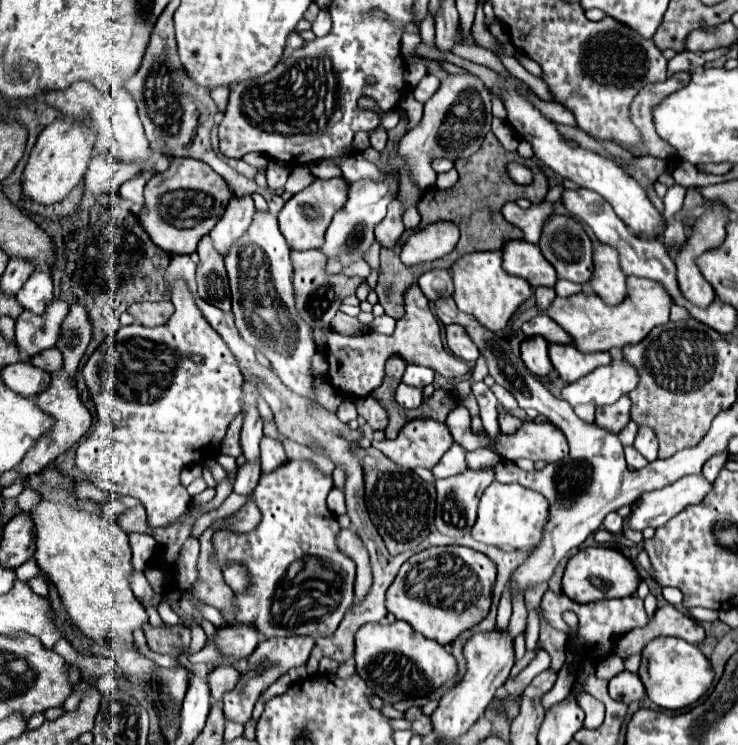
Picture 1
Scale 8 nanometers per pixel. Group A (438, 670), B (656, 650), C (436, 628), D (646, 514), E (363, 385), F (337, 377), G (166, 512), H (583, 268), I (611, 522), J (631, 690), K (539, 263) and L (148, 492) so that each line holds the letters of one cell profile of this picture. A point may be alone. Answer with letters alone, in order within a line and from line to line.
A
B
C
D
E F
G L
H
I
J
K

